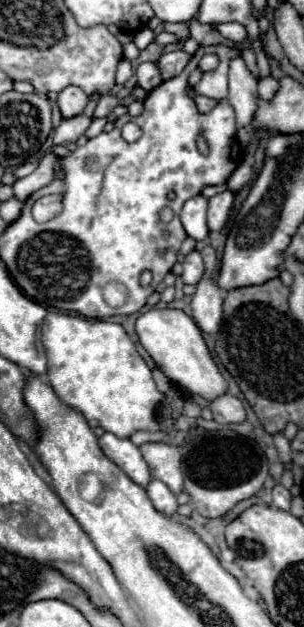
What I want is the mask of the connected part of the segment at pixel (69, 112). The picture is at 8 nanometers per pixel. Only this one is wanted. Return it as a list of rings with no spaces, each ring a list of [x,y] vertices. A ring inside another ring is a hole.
[[[68,86],[58,94],[58,108],[62,112],[62,118],[74,118],[82,114],[86,102],[88,96],[78,86]]]

